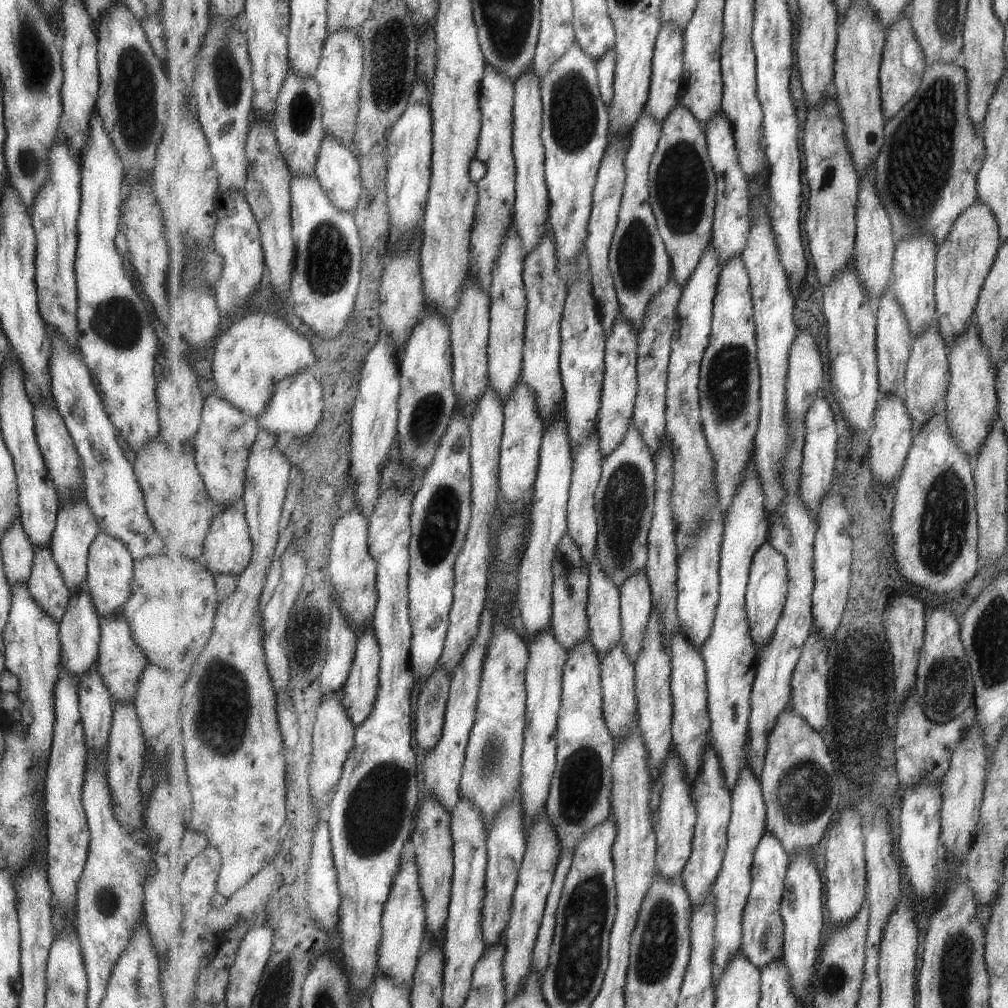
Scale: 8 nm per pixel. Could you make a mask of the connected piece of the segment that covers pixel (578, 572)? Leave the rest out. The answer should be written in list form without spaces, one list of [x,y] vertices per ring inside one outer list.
[[[567,532],[557,546],[556,559],[553,560],[553,599],[552,599],[552,626],[553,632],[568,652],[577,648],[583,640],[590,637],[588,618],[588,599],[590,578],[588,565],[585,564],[581,546],[573,536]]]

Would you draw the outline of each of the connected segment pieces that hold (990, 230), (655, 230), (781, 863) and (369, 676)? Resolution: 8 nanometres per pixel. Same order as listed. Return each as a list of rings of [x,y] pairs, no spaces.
[[[976,200],[969,208],[961,212],[949,232],[947,240],[938,245],[936,257],[936,310],[941,326],[941,336],[945,344],[953,342],[965,332],[973,321],[976,304],[988,273],[995,263],[996,253],[1000,249],[999,226],[992,210],[984,201]]]
[[[645,106],[636,128],[630,133],[631,145],[625,160],[627,180],[624,199],[620,211],[619,226],[614,236],[610,252],[613,279],[616,282],[616,292],[629,320],[641,331],[645,324],[645,312],[649,309],[649,300],[657,296],[669,282],[672,275],[672,258],[669,257],[665,242],[662,240],[656,214],[652,208],[650,194],[649,172],[653,156],[656,155],[663,134],[662,125]]]
[[[765,832],[763,840],[754,855],[751,868],[751,895],[743,912],[743,933],[741,946],[743,953],[757,968],[761,969],[773,960],[784,956],[785,924],[781,916],[781,902],[785,895],[785,880],[788,879],[790,857],[773,832]]]
[[[370,627],[358,636],[352,672],[341,691],[356,727],[362,726],[376,708],[381,687],[380,662],[381,644]]]

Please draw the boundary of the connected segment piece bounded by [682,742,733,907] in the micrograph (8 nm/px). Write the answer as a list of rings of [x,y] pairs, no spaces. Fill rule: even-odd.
[[[709,742],[705,750],[704,764],[697,780],[692,783],[692,796],[696,803],[698,820],[696,823],[696,836],[692,845],[692,856],[682,873],[685,878],[685,888],[692,897],[693,907],[703,904],[709,892],[713,891],[717,878],[724,867],[725,854],[728,851],[728,829],[732,819],[732,789],[725,780],[724,765],[717,748]]]

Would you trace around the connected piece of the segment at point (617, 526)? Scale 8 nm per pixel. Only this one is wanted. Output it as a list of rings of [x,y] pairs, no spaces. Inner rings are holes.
[[[635,422],[629,424],[625,440],[617,450],[605,458],[596,491],[596,510],[599,518],[596,556],[605,566],[605,572],[621,587],[633,574],[646,570],[648,537],[656,511],[656,462]]]

